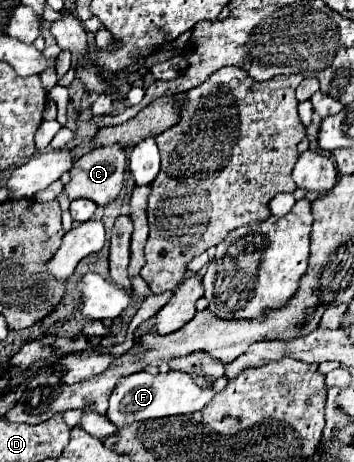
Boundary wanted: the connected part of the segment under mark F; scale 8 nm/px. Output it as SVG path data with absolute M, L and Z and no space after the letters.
M136 372L130 376L124 376L116 388L110 394L110 406L108 406L108 420L116 426L132 424L140 420L152 420L152 418L164 418L164 416L176 416L176 414L192 414L198 410L204 410L208 402L214 398L214 384L198 386L192 374L188 372L160 372L156 376L148 372Z

